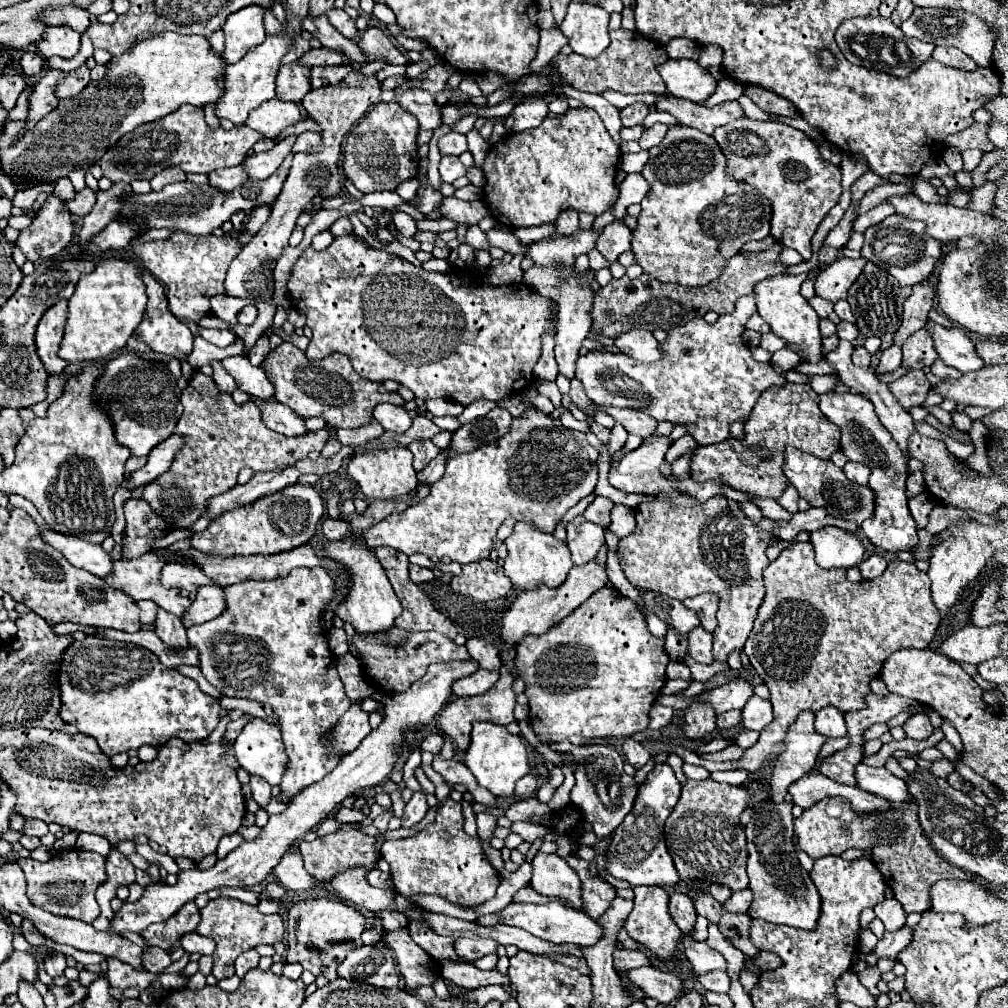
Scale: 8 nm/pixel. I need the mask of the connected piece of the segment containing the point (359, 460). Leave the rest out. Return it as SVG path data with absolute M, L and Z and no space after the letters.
M409 448L371 450L371 452L357 454L357 458L351 458L351 462L347 464L347 472L357 480L361 492L367 498L379 498L379 500L395 500L395 498L407 496L419 484L417 472L413 470Z

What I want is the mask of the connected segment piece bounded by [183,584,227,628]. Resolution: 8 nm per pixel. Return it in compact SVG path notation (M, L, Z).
M205 584L199 588L197 598L191 604L191 610L187 612L187 618L183 618L183 624L189 628L191 624L201 624L211 618L221 616L227 610L227 600L221 586Z

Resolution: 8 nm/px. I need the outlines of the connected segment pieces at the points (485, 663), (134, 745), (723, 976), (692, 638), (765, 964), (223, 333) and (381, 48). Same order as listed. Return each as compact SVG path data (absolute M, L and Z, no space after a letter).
M471 638L467 640L467 650L469 654L479 662L479 668L483 670L499 670L501 668L501 658L497 654L497 650L487 644L483 638Z
M99 636L73 642L63 656L59 682L63 700L61 718L77 726L79 732L93 736L109 758L139 750L143 744L157 748L171 738L185 742L203 740L219 724L221 706L217 698L201 692L193 678L165 668L153 652L141 646Z
M713 970L713 972L707 972L707 974L701 974L701 976L695 976L697 982L701 982L701 986L705 990L711 990L711 992L729 992L729 976L725 970Z
M701 626L693 628L689 632L689 654L691 654L691 658L695 658L701 664L713 664L711 642L713 642L711 632L703 630Z
M762 951L758 958L748 958L745 959L746 963L752 963L759 970L775 970L783 964L783 960L773 954L773 952Z
M199 328L199 336L205 338L207 342L219 346L219 348L225 348L233 342L233 334L229 330L215 330L215 328Z
M367 28L363 36L357 40L357 46L361 48L365 56L365 64L375 60L385 60L387 64L405 64L407 58L403 52L395 48L395 44L387 38L387 34L381 28Z

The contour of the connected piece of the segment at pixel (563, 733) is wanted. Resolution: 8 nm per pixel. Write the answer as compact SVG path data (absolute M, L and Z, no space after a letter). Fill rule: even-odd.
M613 586L595 592L583 606L551 626L545 634L523 638L517 644L515 666L519 678L527 682L529 722L537 738L547 744L561 740L587 744L591 740L629 738L635 732L643 732L649 724L649 710L667 680L665 668L669 656L663 644L663 638L649 632L637 604L629 598L621 598L619 590Z

